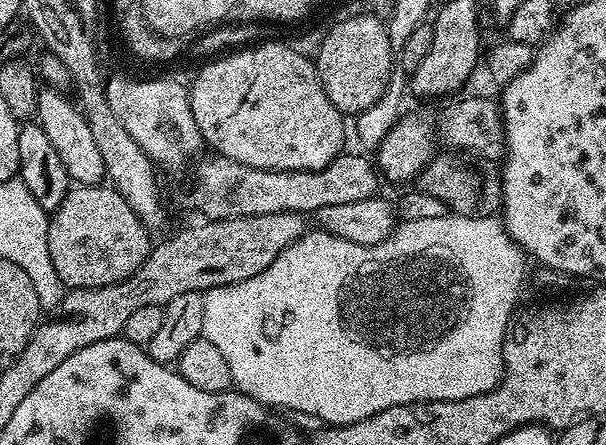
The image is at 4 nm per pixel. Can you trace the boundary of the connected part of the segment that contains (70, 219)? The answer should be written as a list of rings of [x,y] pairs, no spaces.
[[[109,184],[71,185],[49,219],[48,253],[52,255],[56,276],[66,288],[83,290],[116,284],[132,276],[152,249],[151,231],[128,208],[128,200]]]

